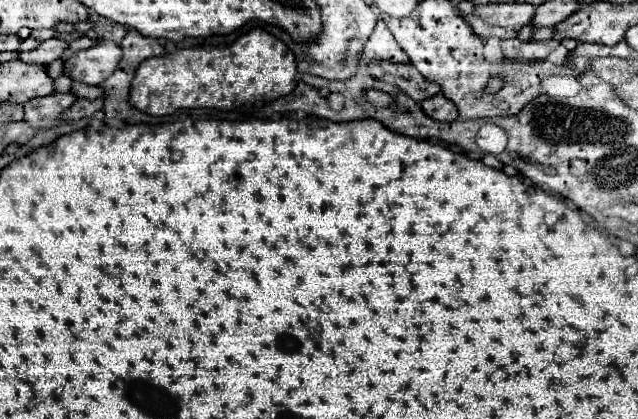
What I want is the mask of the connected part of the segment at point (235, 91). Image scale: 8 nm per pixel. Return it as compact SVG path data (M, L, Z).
M255 27L229 47L187 47L143 61L131 83L131 105L157 117L175 109L233 109L249 101L273 101L289 95L295 89L295 75L297 63L289 47L265 29Z

